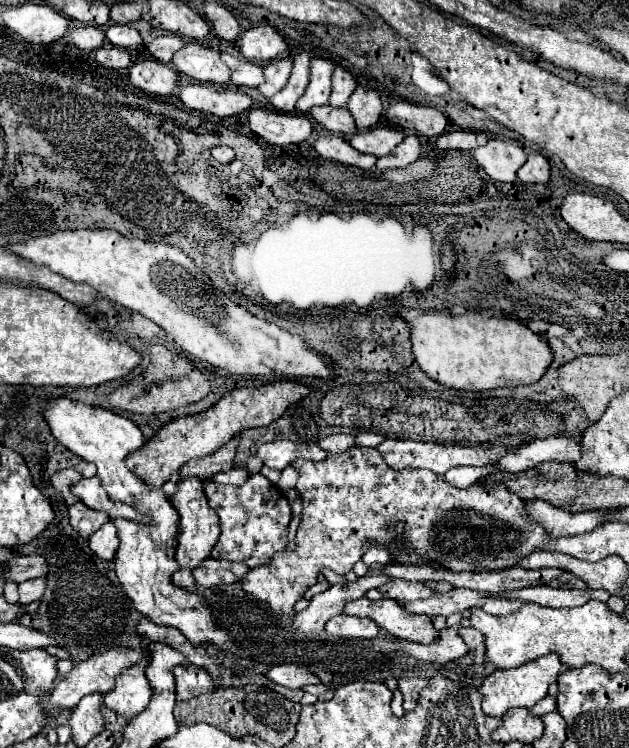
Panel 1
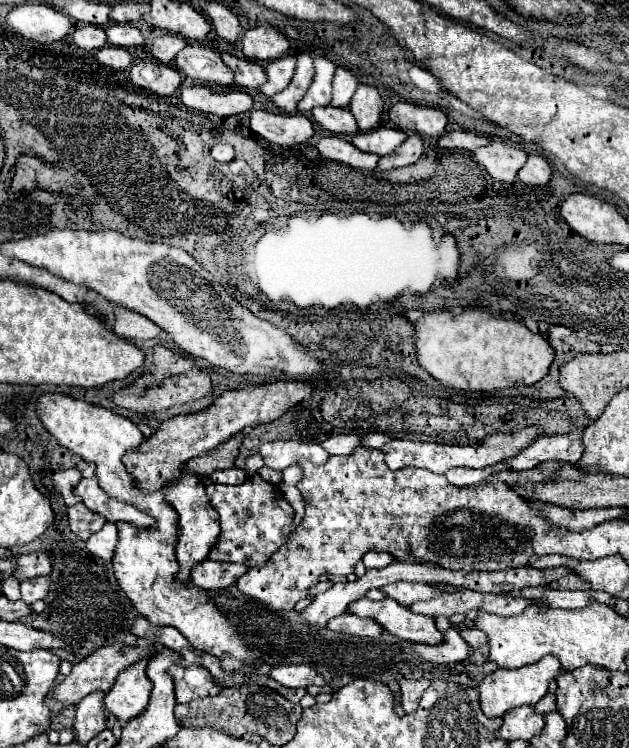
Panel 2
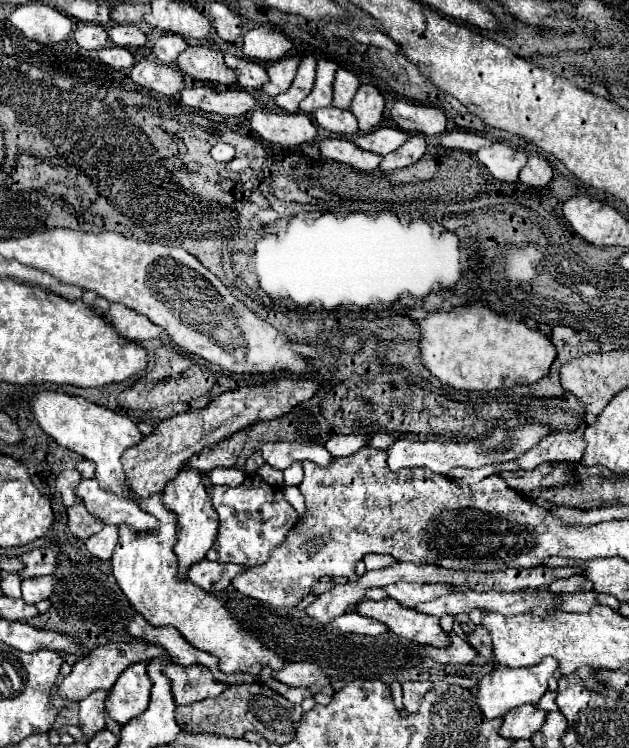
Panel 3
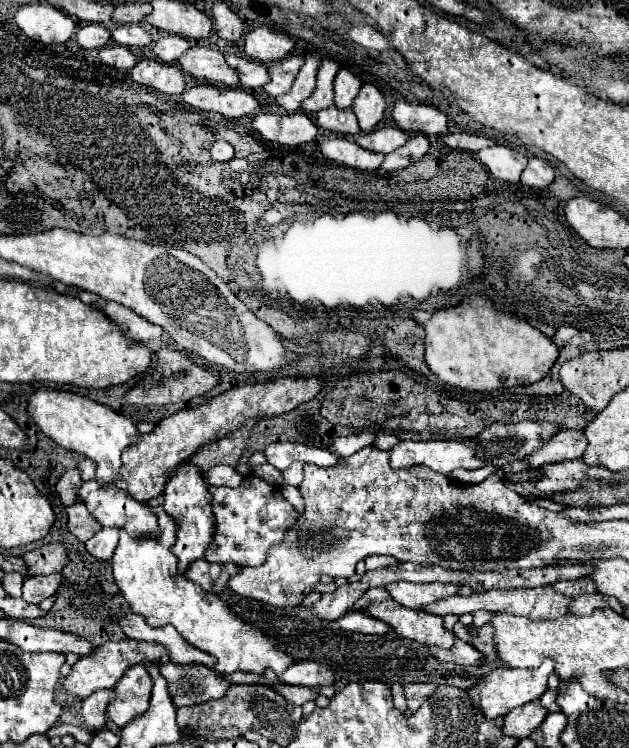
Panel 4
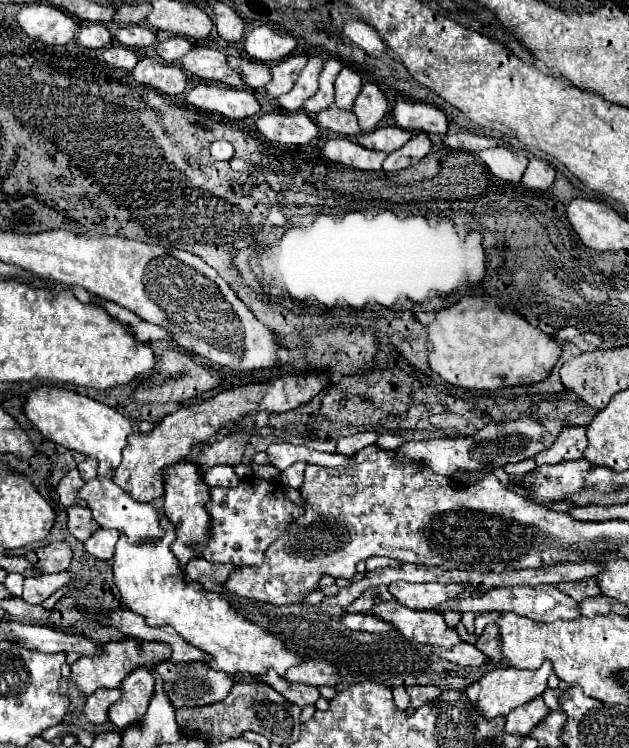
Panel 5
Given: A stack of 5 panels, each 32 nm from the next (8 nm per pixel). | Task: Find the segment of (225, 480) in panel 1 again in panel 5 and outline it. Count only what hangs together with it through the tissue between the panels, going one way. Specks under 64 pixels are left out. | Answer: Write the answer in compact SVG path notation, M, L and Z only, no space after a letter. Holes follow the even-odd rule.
M214 466L208 472L204 472L202 478L208 486L236 486L236 484L240 484L240 478L236 476L234 468L230 468L230 466Z

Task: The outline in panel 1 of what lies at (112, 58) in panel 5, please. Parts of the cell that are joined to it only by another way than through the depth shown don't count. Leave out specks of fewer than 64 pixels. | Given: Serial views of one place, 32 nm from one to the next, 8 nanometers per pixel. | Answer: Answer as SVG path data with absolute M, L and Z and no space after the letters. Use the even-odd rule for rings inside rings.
M104 44L102 48L96 50L96 62L110 70L124 70L132 64L132 58L130 58L130 52L126 52L124 48Z

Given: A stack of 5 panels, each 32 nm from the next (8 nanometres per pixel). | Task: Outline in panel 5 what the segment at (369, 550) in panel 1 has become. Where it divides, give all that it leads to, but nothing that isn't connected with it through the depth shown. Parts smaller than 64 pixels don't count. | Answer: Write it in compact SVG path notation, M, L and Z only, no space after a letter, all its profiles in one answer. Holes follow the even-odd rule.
M372 556L366 560L366 570L378 570L378 568L384 568L384 566L394 566L398 564L396 560L392 558L384 558L384 556Z

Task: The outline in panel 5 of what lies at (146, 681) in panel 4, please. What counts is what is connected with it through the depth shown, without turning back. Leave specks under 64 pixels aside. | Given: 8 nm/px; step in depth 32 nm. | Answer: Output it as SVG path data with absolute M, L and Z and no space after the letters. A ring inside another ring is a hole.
M136 668L124 678L124 682L120 684L120 692L124 696L120 696L120 700L110 706L108 718L120 730L124 730L144 716L154 694L154 678L146 668Z

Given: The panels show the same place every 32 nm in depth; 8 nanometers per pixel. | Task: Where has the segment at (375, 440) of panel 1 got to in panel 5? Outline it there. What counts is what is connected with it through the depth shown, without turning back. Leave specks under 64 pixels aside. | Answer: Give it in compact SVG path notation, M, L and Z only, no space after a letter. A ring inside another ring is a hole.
M382 434L378 438L378 442L376 442L376 446L382 446L384 450L394 450L400 444L404 444L404 438L402 436L396 436L396 434Z

